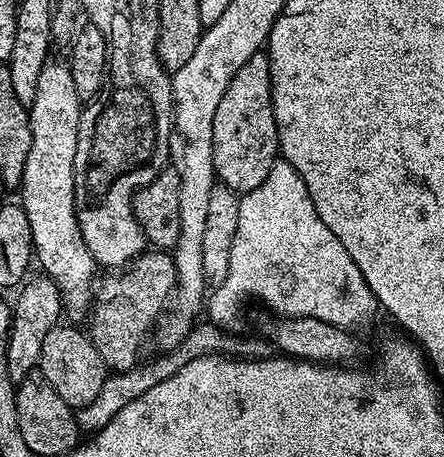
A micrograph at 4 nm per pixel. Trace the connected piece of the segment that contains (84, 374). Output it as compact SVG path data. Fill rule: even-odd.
M58 325L47 333L41 350L39 374L67 401L67 405L74 409L86 407L103 389L103 381L107 378L107 368L103 357L99 357L99 349L95 349L92 338L80 331L80 326Z

